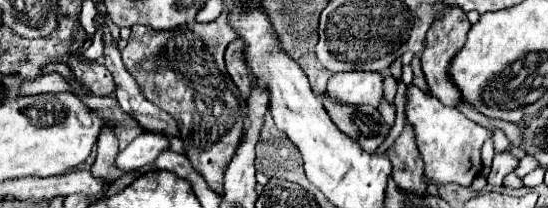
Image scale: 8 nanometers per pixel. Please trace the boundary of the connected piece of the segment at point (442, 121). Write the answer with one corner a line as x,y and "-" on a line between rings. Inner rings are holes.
409,85
405,117
415,131
417,149
425,165
425,175
437,183
471,185
471,181
481,171
481,145
491,137
491,131
467,119
459,109
445,107
433,95
423,93
415,85

